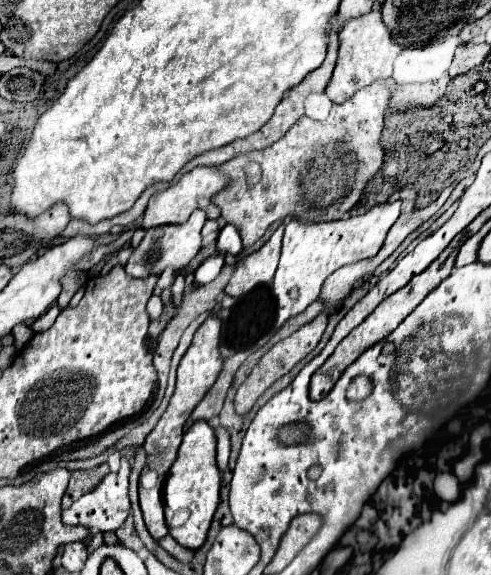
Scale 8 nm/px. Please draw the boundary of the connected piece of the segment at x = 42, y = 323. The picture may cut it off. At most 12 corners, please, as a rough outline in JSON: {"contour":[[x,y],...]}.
{"contour":[[54,304],[32,324],[34,332],[44,332],[54,324],[60,308]]}

